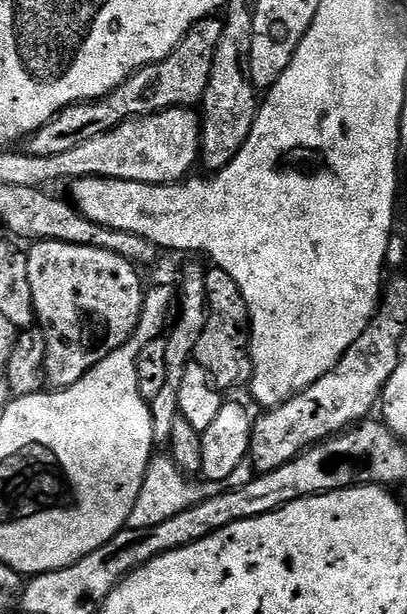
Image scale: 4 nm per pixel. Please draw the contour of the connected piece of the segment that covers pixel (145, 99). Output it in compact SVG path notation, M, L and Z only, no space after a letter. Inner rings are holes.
M211 17L196 21L188 29L188 33L158 63L141 67L133 75L121 83L112 93L93 103L77 103L72 107L65 107L53 123L45 123L41 129L43 136L50 135L58 127L58 144L50 139L41 139L41 134L29 136L29 154L36 157L56 157L59 151L76 149L86 141L92 141L97 135L104 135L116 129L120 124L127 123L129 119L143 119L145 115L154 115L157 111L168 111L174 107L193 108L201 104L204 93L208 89L208 77L212 73L212 57L216 57L216 45L220 45L222 32L222 19Z

